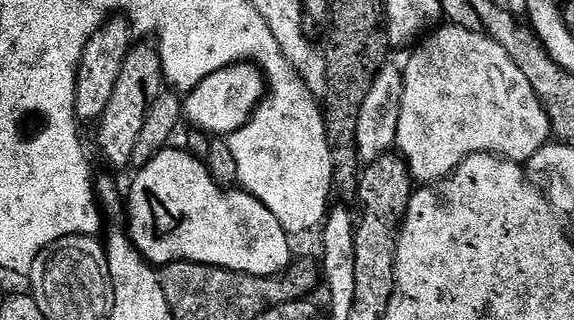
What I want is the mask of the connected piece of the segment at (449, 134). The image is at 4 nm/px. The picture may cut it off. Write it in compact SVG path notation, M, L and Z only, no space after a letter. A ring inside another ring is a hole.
M450 24L442 26L442 30L434 29L409 54L414 53L403 66L405 83L395 150L405 159L414 183L436 184L457 170L465 158L476 154L496 154L508 162L528 163L539 148L550 145L553 133L547 112L539 96L535 96L535 88L527 84L527 76L519 72L515 60L488 34Z

